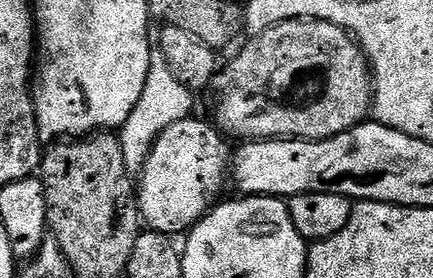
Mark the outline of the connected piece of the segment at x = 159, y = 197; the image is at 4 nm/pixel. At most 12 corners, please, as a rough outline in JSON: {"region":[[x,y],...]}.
{"region":[[219,127],[160,132],[134,203],[169,238],[208,215],[230,172]]}

